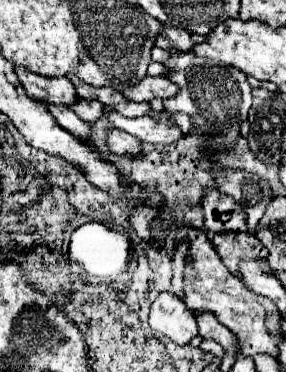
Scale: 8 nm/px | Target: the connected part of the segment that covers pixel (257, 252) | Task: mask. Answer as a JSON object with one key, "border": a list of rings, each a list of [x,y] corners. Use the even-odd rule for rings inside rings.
{"border":[[[218,233],[212,239],[220,259],[224,261],[224,265],[236,275],[240,277],[240,261],[242,259],[266,259],[268,251],[264,249],[264,245],[260,245],[260,241],[256,241],[254,235],[248,233]]]}

